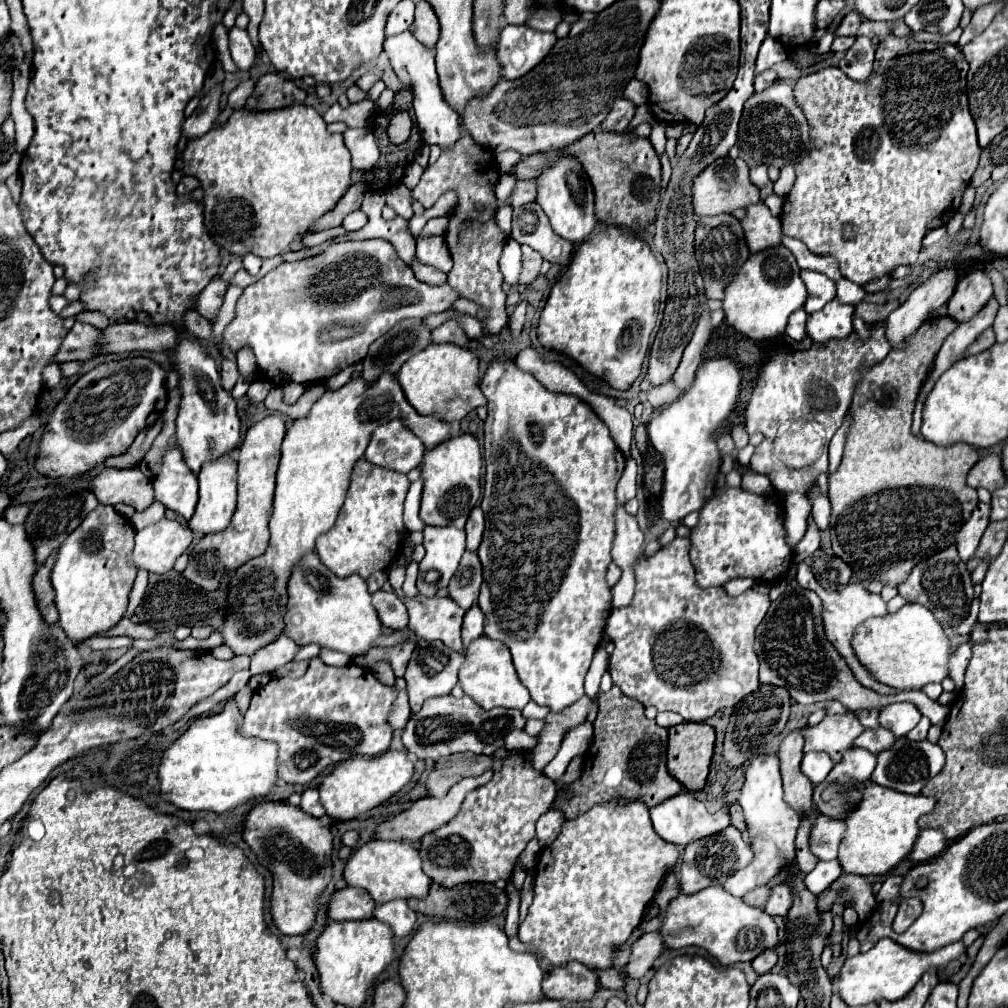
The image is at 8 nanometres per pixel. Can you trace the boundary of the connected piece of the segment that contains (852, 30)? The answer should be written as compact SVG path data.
M858 12L846 14L834 34L836 34L836 36L856 36L856 30L858 30L858 26L860 26L860 20L862 20L862 16L860 16Z

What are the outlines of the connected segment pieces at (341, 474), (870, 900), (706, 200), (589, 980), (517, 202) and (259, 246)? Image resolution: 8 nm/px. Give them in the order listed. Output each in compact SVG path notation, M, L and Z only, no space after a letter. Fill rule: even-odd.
M384 372L372 384L362 376L352 378L340 390L326 392L304 418L294 420L288 428L276 476L270 546L266 554L240 566L230 578L230 616L222 626L222 636L234 654L252 654L256 648L270 644L282 634L284 622L280 614L286 614L286 584L292 564L296 564L304 552L312 552L316 538L334 526L350 484L350 472L356 460L364 456L372 432L388 420L400 418L420 440L424 440L426 448L434 448L450 436L452 426L434 416L420 416L410 408L402 386L396 382L398 378L390 372Z
M842 874L826 892L820 894L818 912L828 912L832 904L844 904L848 900L854 904L854 910L858 912L860 922L868 920L870 912L876 906L876 900L872 896L872 884L866 882L862 876Z
M720 158L694 180L694 212L696 216L730 214L736 208L748 208L760 202L760 190L748 178L748 164L742 158Z
M568 962L546 970L542 992L552 1000L588 1000L598 988L598 976L584 964Z
M524 180L524 182L518 182L516 186L514 186L514 190L512 190L512 194L508 196L508 200L506 202L500 202L500 200L496 200L496 210L500 208L500 206L504 206L504 204L510 204L512 208L516 208L516 206L524 206L524 204L528 204L528 202L532 202L536 198L536 184L534 184L534 180Z
M292 104L292 106L280 108L280 110L264 110L264 112L254 112L254 110L244 110L244 108L234 110L224 124L214 126L210 132L206 132L200 138L188 140L186 150L182 152L182 164L184 164L184 168L182 168L184 174L194 176L194 178L198 178L202 182L202 190L204 190L204 220L206 220L208 232L212 234L216 244L222 246L224 250L228 250L234 256L244 256L244 254L252 252L252 254L256 254L260 258L272 258L272 256L278 256L280 252L288 250L290 242L298 234L304 234L310 228L312 222L316 222L320 216L330 212L338 204L338 200L344 196L344 192L348 190L350 172L352 172L350 152L344 146L342 134L330 134L326 130L326 122L322 120L322 116L312 106L306 106L306 104Z

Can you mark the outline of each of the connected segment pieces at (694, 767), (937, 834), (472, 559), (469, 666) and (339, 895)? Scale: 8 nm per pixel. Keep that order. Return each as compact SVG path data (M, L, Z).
M684 722L672 726L668 732L668 772L686 790L702 790L714 750L714 728L708 724Z
M922 830L906 858L912 862L926 862L936 858L940 852L944 852L946 846L948 846L948 840L940 830Z
M466 550L462 562L448 584L448 596L464 610L478 602L478 590L482 584L482 568L476 552Z
M480 636L472 640L468 648L464 648L464 656L466 660L458 672L458 684L462 686L464 694L474 698L476 704L480 704L484 710L492 710L496 706L522 710L530 702L528 688L516 676L512 656L506 644L502 644L500 640L492 640L488 636Z
M346 886L336 890L328 904L328 916L332 920L366 920L374 912L372 898L362 888Z

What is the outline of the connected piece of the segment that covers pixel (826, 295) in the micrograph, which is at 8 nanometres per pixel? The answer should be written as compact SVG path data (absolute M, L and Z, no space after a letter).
M802 270L800 278L802 278L802 282L806 284L806 290L808 290L808 298L806 298L806 304L804 304L808 314L822 310L830 300L834 300L836 284L828 276L824 276L820 272L812 272L812 270Z

